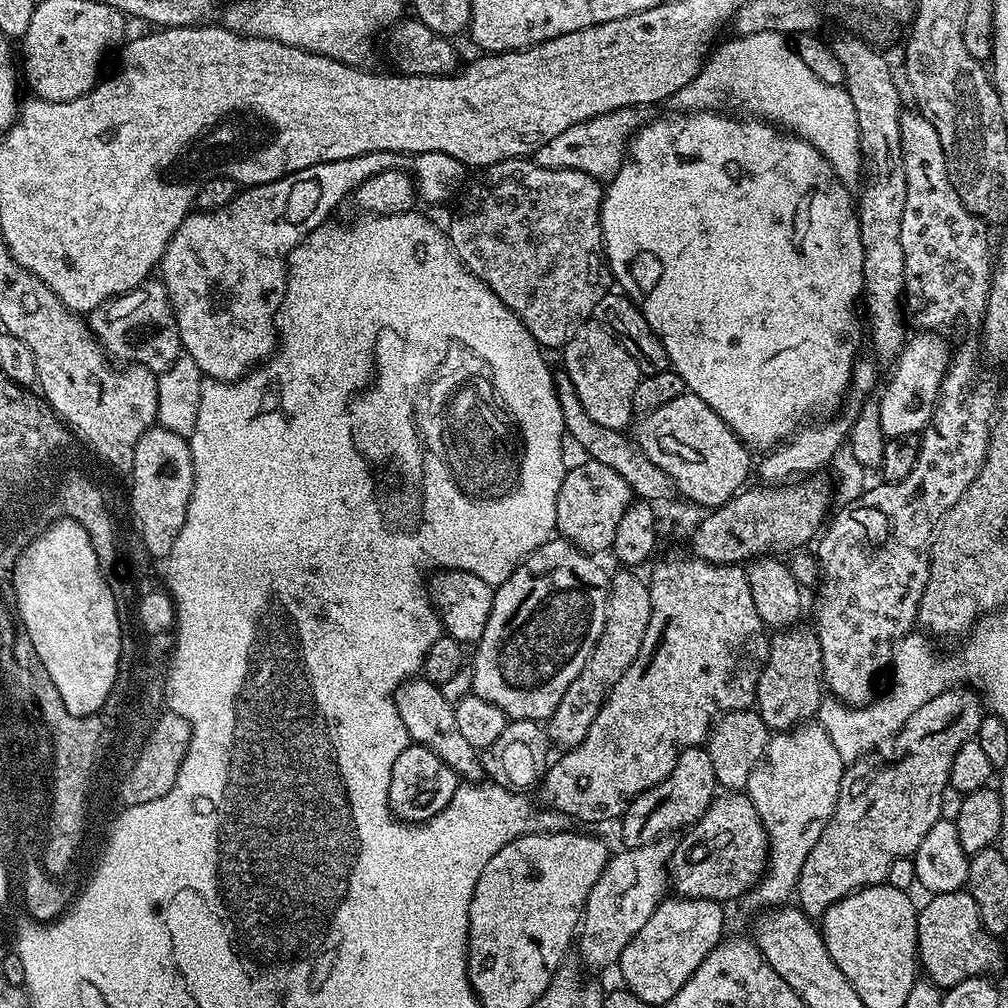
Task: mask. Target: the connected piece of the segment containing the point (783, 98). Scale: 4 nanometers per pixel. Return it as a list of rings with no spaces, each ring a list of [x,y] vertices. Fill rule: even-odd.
[[[758,33],[733,39],[729,44],[715,45],[700,74],[676,93],[675,103],[680,103],[684,110],[708,110],[723,96],[733,96],[742,107],[752,111],[749,113],[810,142],[827,158],[843,184],[855,185],[862,176],[862,157],[858,114],[854,114],[848,89],[830,85],[814,74],[798,58],[787,35]]]

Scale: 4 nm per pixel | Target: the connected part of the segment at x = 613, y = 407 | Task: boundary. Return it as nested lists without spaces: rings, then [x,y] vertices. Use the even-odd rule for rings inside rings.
[[[585,322],[578,325],[562,349],[564,355],[562,371],[568,375],[570,382],[574,382],[574,390],[586,414],[590,414],[590,418],[594,418],[598,426],[624,430],[627,429],[627,424],[631,425],[634,420],[632,403],[641,375],[634,358],[628,359],[628,370],[600,370],[600,368],[620,368],[620,364],[624,364],[626,368],[626,362],[608,362],[610,360],[608,356],[612,356],[610,352],[615,340],[616,338],[603,324]],[[592,360],[600,360],[600,362],[592,362]]]

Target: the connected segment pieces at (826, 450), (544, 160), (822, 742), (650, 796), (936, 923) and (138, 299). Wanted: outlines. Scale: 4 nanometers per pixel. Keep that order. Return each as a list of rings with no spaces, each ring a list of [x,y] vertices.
[[[859,357],[852,366],[851,380],[848,383],[848,391],[844,395],[844,403],[841,405],[840,418],[834,418],[822,423],[818,428],[801,426],[788,437],[787,440],[776,445],[775,448],[765,451],[764,456],[758,460],[758,476],[765,485],[775,486],[795,482],[807,475],[813,475],[826,468],[832,461],[836,452],[847,441],[852,422],[858,416],[858,411],[877,389],[878,364],[875,359]]]
[[[619,108],[613,112],[590,118],[586,122],[578,122],[574,126],[562,130],[562,134],[550,138],[550,142],[546,142],[546,146],[539,148],[534,153],[534,163],[550,170],[578,170],[597,178],[611,178],[624,165],[626,149],[638,127],[636,115],[637,113],[631,108]]]
[[[819,722],[801,723],[788,731],[777,731],[771,737],[768,751],[750,774],[746,787],[747,798],[768,835],[768,867],[751,893],[754,903],[766,904],[762,906],[784,906],[793,899],[802,866],[810,850],[814,850],[814,842],[822,838],[822,830],[826,830],[836,809],[845,767],[846,762],[840,757],[838,750],[834,750],[834,742],[830,742],[830,734],[826,734]]]
[[[707,747],[687,748],[680,754],[674,770],[670,770],[670,774],[666,779],[658,782],[658,786],[647,788],[624,811],[624,815],[618,824],[618,827],[620,827],[620,836],[624,839],[624,842],[622,842],[623,847],[637,848],[638,846],[646,846],[655,840],[665,839],[669,834],[672,834],[668,832],[674,831],[675,828],[680,828],[679,830],[687,829],[689,826],[695,824],[697,820],[700,820],[702,814],[706,814],[706,810],[712,805],[717,795],[718,783]]]
[[[967,890],[937,892],[916,917],[916,946],[918,964],[942,990],[964,979],[987,977],[1000,968],[1000,948],[997,937],[991,936],[978,918],[978,906]]]
[[[149,278],[137,288],[104,300],[90,313],[89,327],[100,347],[121,365],[141,364],[157,374],[165,372],[182,355],[180,331],[166,286],[159,279]]]

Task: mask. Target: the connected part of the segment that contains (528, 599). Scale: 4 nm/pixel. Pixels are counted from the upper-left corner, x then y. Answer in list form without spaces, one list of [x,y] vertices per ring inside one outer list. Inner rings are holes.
[[[553,538],[532,551],[514,574],[493,591],[490,618],[475,645],[476,657],[470,661],[474,674],[472,691],[486,698],[486,702],[494,702],[498,710],[508,715],[509,721],[547,721],[554,714],[558,702],[562,702],[566,686],[578,678],[582,666],[586,666],[586,658],[590,658],[596,649],[606,622],[610,591],[610,572],[596,560],[599,559],[576,548],[570,541]]]

